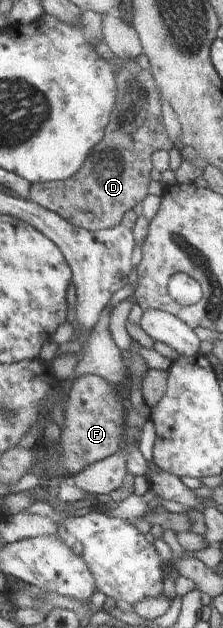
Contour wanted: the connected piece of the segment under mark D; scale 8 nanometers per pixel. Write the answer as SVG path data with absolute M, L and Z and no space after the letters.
M134 60L120 62L116 71L115 111L103 141L91 151L82 169L66 183L42 182L31 187L31 199L38 205L58 213L80 229L93 232L123 223L126 212L148 197L155 168L152 156L157 151L176 147L164 129L162 97L155 75L143 70Z

